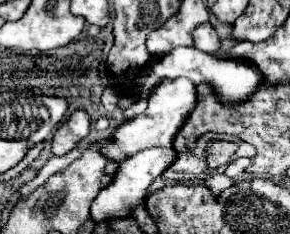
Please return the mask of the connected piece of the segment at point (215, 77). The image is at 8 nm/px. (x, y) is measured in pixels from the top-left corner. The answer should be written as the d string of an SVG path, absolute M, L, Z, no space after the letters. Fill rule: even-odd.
M182 47L182 49L174 49L174 53L170 53L170 57L162 57L162 61L152 61L150 69L146 69L146 73L142 73L142 77L138 79L138 93L130 95L130 99L146 99L146 93L150 93L150 89L164 77L168 77L168 79L186 77L194 85L208 83L212 87L214 95L218 97L218 101L226 107L242 105L262 85L262 73L258 73L258 67L250 65L250 61L246 61L246 59L220 59L216 55L198 51L196 47Z

